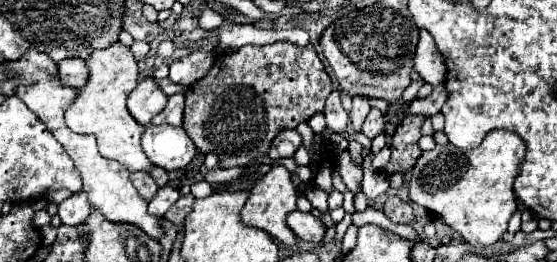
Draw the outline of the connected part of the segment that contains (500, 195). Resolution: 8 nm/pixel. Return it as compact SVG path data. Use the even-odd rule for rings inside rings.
M496 129L492 133L486 135L486 139L482 141L480 147L476 149L458 149L452 143L448 143L446 147L436 145L436 149L426 151L420 155L418 163L412 169L412 177L408 183L410 189L410 199L422 207L426 207L428 211L440 215L456 233L462 235L462 239L470 245L492 245L496 243L508 227L510 217L516 211L516 195L514 195L514 179L520 171L522 159L526 159L526 143L522 141L522 137L518 133L510 133L504 129Z

